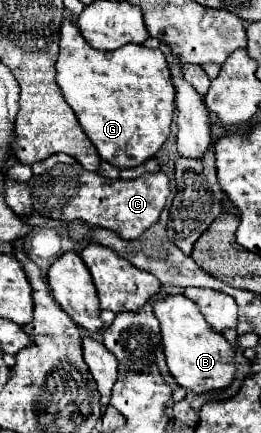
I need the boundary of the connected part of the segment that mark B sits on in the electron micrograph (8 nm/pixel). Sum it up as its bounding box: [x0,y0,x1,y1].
[153,294,235,394]

